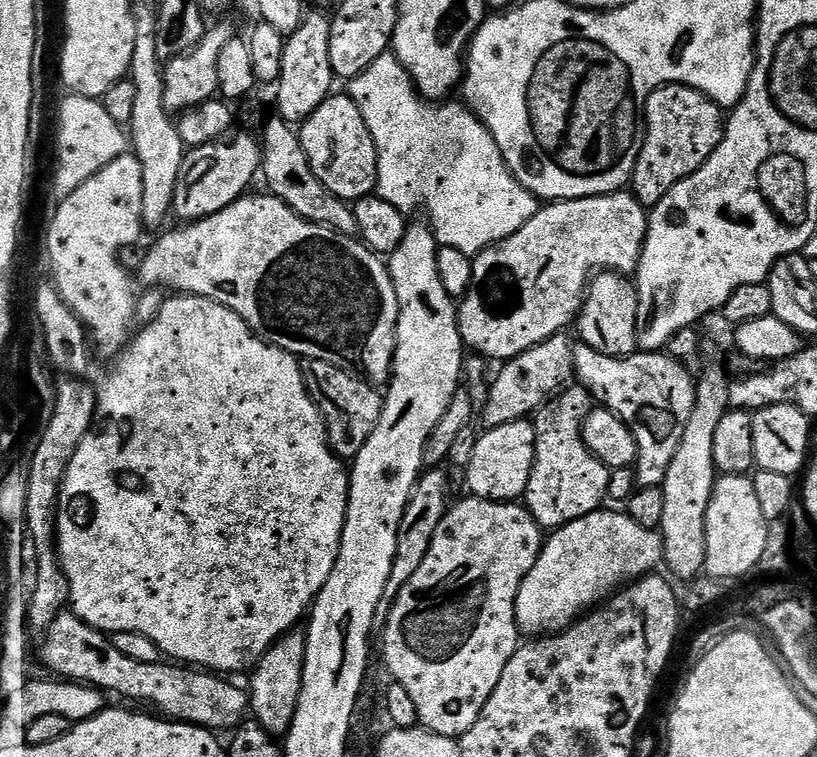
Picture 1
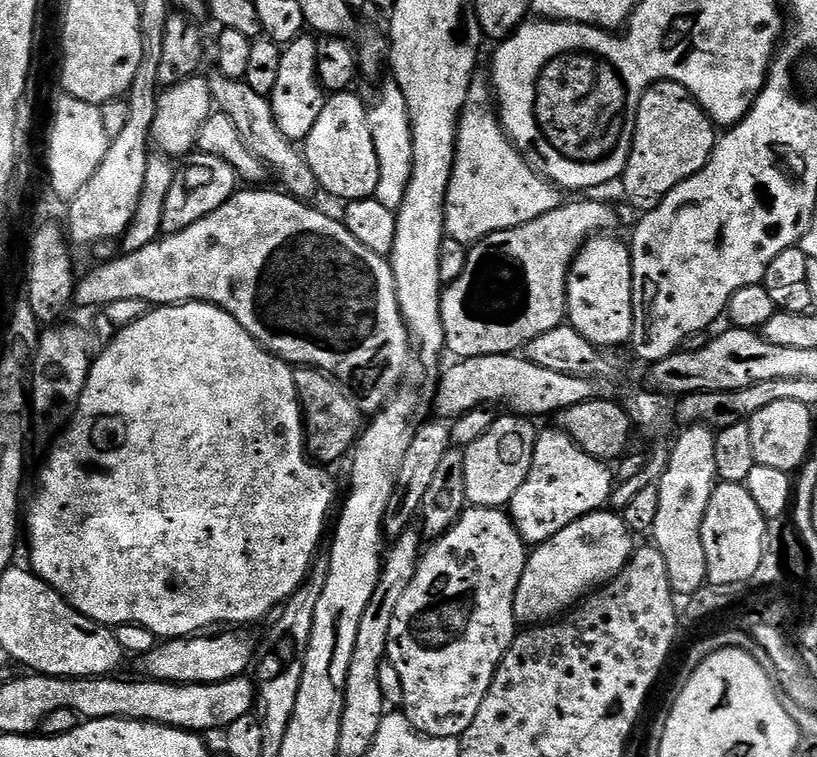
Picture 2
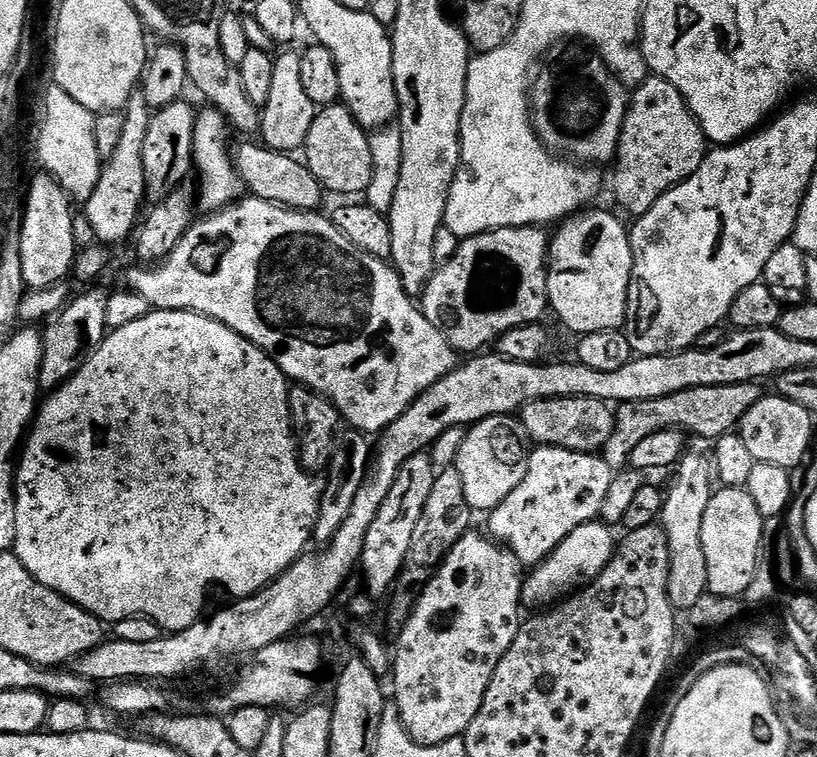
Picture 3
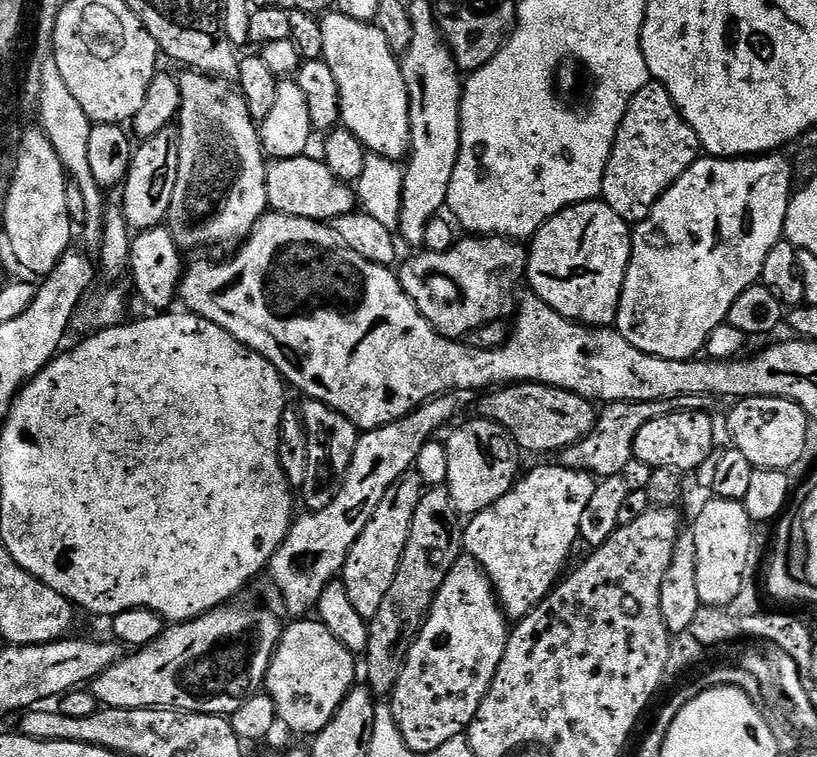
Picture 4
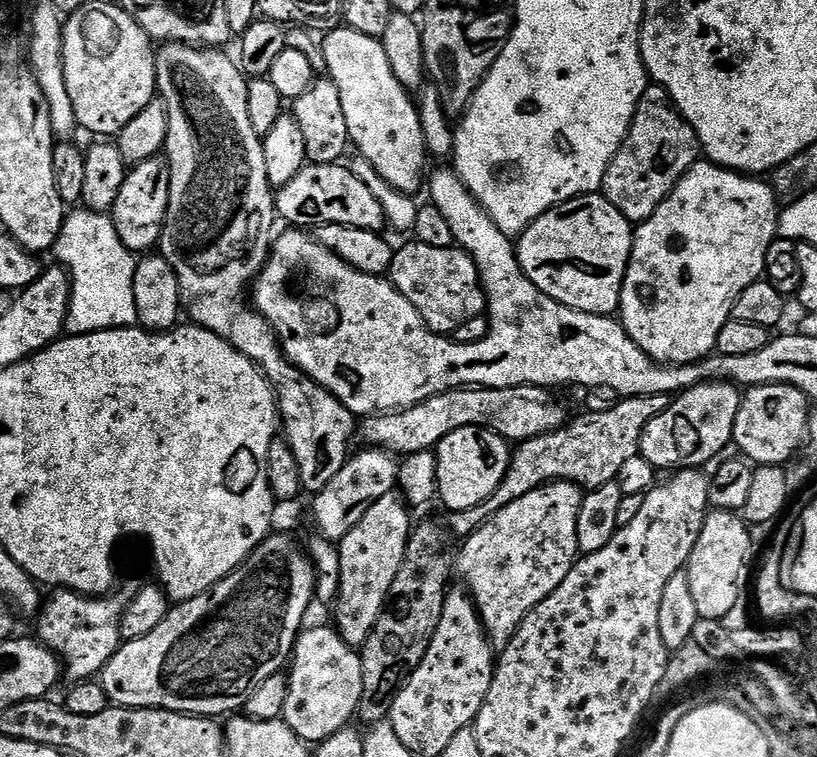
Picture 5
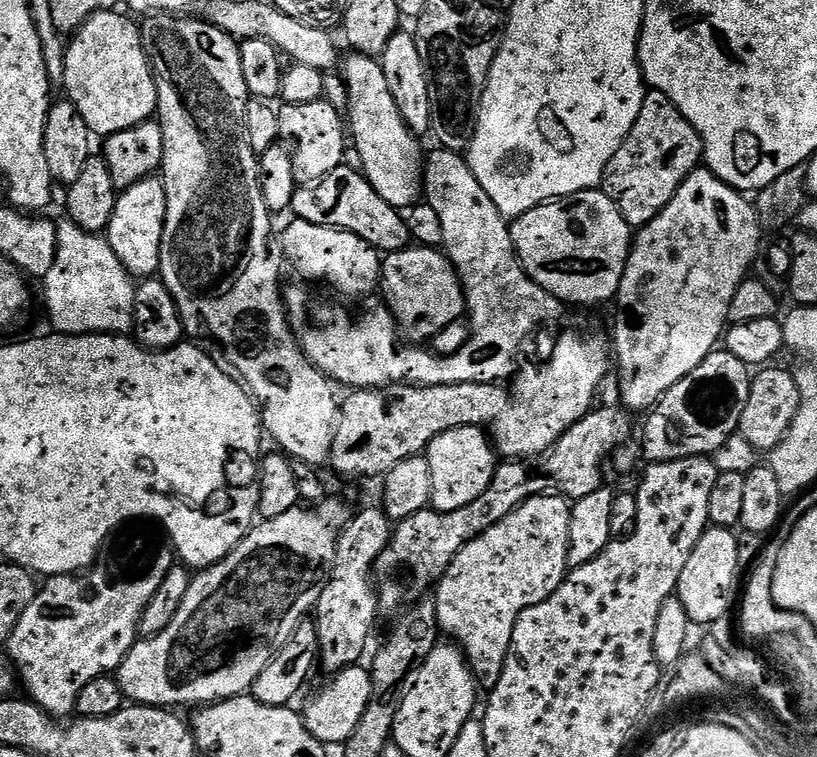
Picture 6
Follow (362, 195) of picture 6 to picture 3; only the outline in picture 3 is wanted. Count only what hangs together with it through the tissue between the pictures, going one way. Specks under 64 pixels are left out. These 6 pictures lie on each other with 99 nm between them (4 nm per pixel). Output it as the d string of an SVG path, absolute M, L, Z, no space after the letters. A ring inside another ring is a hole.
M244 144L234 152L236 169L240 175L241 185L248 188L253 197L265 200L271 204L280 204L283 208L295 208L297 212L315 212L321 206L326 192L308 168L308 165L299 160L295 155L287 152L276 152L267 146Z

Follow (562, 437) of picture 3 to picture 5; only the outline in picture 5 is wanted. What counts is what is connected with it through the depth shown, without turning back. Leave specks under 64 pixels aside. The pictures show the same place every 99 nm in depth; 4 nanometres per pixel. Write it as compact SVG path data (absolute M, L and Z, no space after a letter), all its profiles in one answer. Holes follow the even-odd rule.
M531 384L521 388L455 388L438 394L434 398L426 398L426 402L413 408L406 408L402 412L369 416L359 425L358 432L359 435L364 435L365 445L382 448L386 452L405 457L414 452L427 452L435 449L440 440L446 438L446 434L454 430L488 428L509 442L519 442L558 430L568 423L569 419L570 411L568 412L567 402L560 397L560 394L547 388L537 388Z

